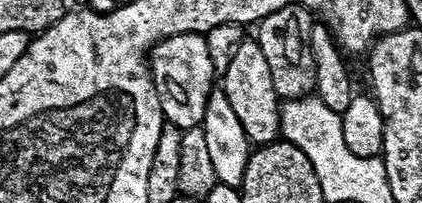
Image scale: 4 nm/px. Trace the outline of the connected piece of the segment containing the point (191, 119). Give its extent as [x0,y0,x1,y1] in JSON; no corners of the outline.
[149,34,217,131]

